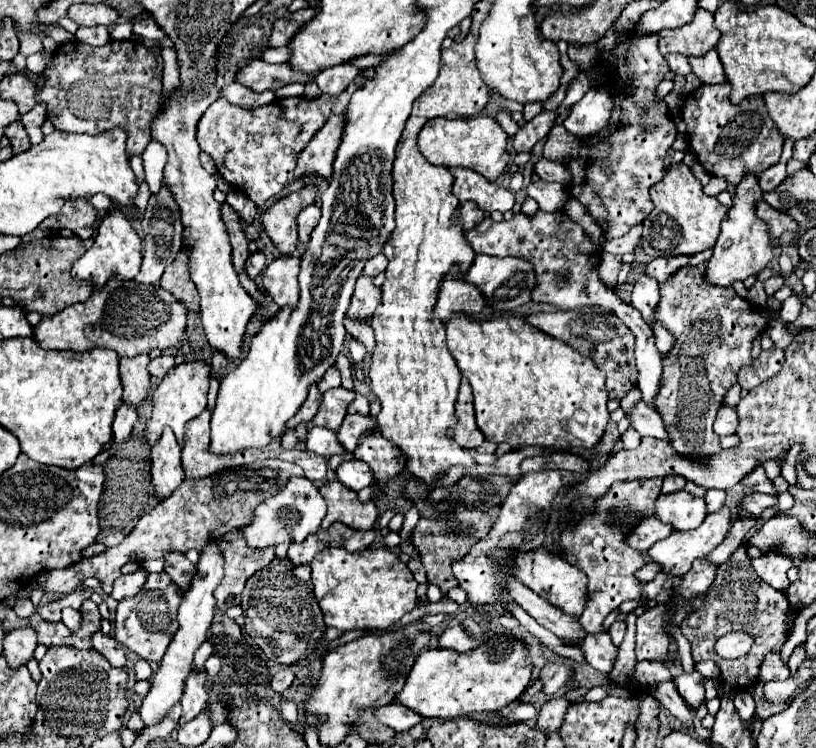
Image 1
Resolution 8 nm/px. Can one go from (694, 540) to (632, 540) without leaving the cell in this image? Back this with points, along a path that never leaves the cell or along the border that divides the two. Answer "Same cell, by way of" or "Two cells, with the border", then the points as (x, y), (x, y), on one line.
Two cells, with the border (645, 553), (653, 545), (655, 545), (657, 541), (666, 539), (667, 537), (669, 537), (669, 535), (672, 535), (673, 532)

